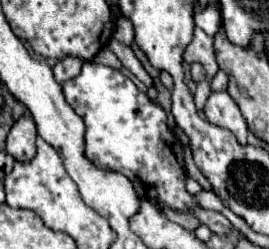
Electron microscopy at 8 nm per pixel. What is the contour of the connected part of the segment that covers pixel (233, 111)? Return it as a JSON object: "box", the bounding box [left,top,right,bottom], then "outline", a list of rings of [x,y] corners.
{"box":[204,91,246,145],"outline":[[[214,91],[204,105],[204,115],[210,123],[230,129],[238,137],[238,141],[246,145],[246,121],[228,91]]]}

